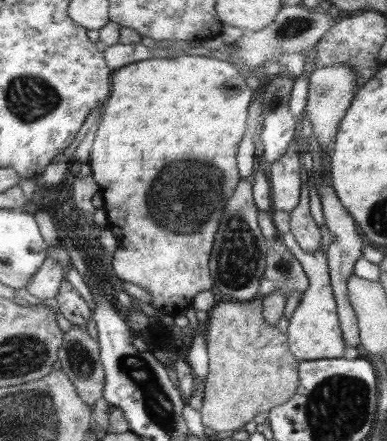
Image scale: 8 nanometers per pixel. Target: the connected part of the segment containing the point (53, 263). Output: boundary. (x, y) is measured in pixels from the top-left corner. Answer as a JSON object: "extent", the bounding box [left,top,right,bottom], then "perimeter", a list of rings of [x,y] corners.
{"extent":[26,257,64,302],"perimeter":[[[47,257],[38,271],[34,272],[30,282],[26,284],[26,291],[29,291],[38,299],[53,302],[58,295],[64,275],[62,265],[56,259]]]}

